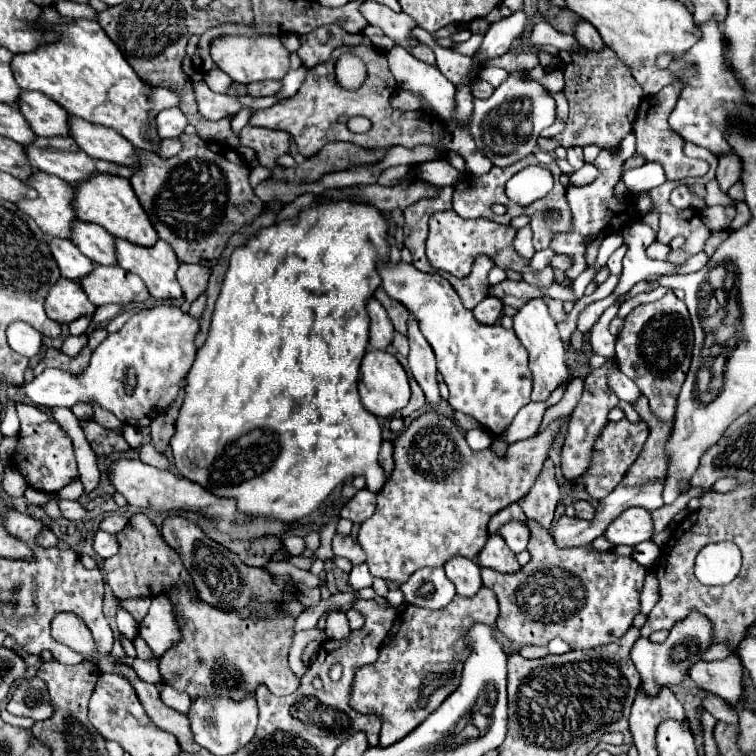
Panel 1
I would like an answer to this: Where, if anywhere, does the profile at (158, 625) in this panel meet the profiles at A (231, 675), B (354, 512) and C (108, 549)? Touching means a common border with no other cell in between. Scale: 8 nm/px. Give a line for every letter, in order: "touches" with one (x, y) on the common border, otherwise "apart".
A: touches (177, 622)
B: apart
C: apart

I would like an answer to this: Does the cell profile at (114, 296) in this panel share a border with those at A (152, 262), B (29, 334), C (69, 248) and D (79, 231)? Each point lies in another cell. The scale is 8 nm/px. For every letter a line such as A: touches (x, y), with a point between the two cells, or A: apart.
A: touches (138, 277)
B: apart
C: touches (88, 274)
D: touches (106, 265)

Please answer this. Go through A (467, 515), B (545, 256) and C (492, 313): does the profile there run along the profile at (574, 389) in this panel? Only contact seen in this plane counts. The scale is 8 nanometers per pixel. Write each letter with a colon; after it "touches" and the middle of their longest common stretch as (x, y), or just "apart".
A: touches (552, 421)
B: apart
C: apart

